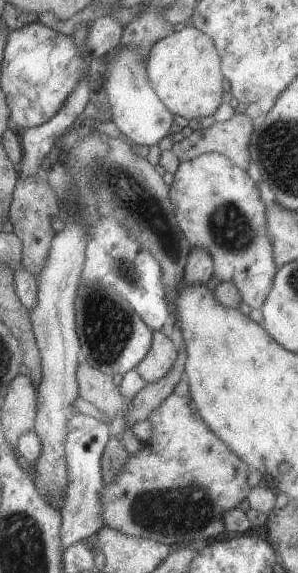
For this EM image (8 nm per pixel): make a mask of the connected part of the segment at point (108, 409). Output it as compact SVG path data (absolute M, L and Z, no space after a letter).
M80 362L76 378L80 396L105 413L110 422L117 416L123 416L126 419L131 400L121 395L119 386L113 382L112 375Z

